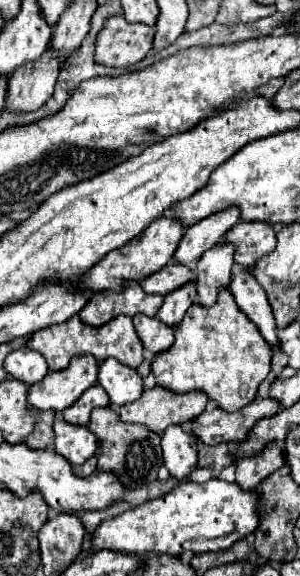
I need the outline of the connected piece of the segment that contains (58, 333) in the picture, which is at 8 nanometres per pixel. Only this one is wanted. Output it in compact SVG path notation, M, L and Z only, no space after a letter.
M72 316L64 324L56 324L56 326L44 328L40 332L34 332L26 346L40 352L46 358L50 372L64 370L68 366L70 358L80 356L80 354L92 354L98 362L102 362L106 358L116 358L118 362L122 362L122 364L126 364L130 368L138 368L142 364L142 360L144 360L142 342L134 332L132 318L128 318L128 316L118 316L118 318L110 320L108 324L104 324L100 328L92 328L92 326L84 324L78 316Z

